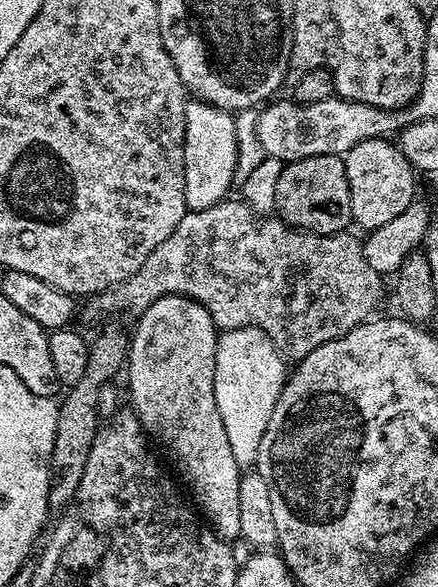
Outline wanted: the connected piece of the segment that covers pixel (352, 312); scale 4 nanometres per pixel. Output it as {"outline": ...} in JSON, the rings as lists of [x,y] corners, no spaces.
{"outline":[[[227,197],[221,203],[212,205],[208,209],[187,211],[186,216],[180,221],[180,225],[176,225],[176,229],[172,229],[169,237],[160,241],[160,245],[156,245],[156,249],[152,249],[152,253],[148,253],[148,261],[144,261],[144,265],[140,265],[140,269],[136,269],[136,273],[132,277],[128,277],[123,283],[117,283],[114,287],[109,287],[106,291],[99,292],[98,295],[89,296],[85,300],[86,311],[94,319],[102,319],[105,315],[122,314],[137,317],[143,315],[148,309],[148,305],[152,305],[160,297],[184,295],[189,299],[195,299],[200,305],[204,305],[204,309],[208,309],[208,313],[219,332],[235,331],[241,327],[259,327],[274,342],[276,349],[281,351],[287,360],[297,361],[303,359],[308,353],[312,353],[312,349],[320,349],[320,345],[324,345],[328,341],[336,341],[336,337],[344,337],[344,333],[365,323],[377,312],[374,310],[382,303],[383,276],[379,275],[376,269],[372,269],[360,239],[350,234],[321,235],[311,231],[302,231],[299,227],[289,227],[284,220],[277,217],[259,218],[241,198]]]}

